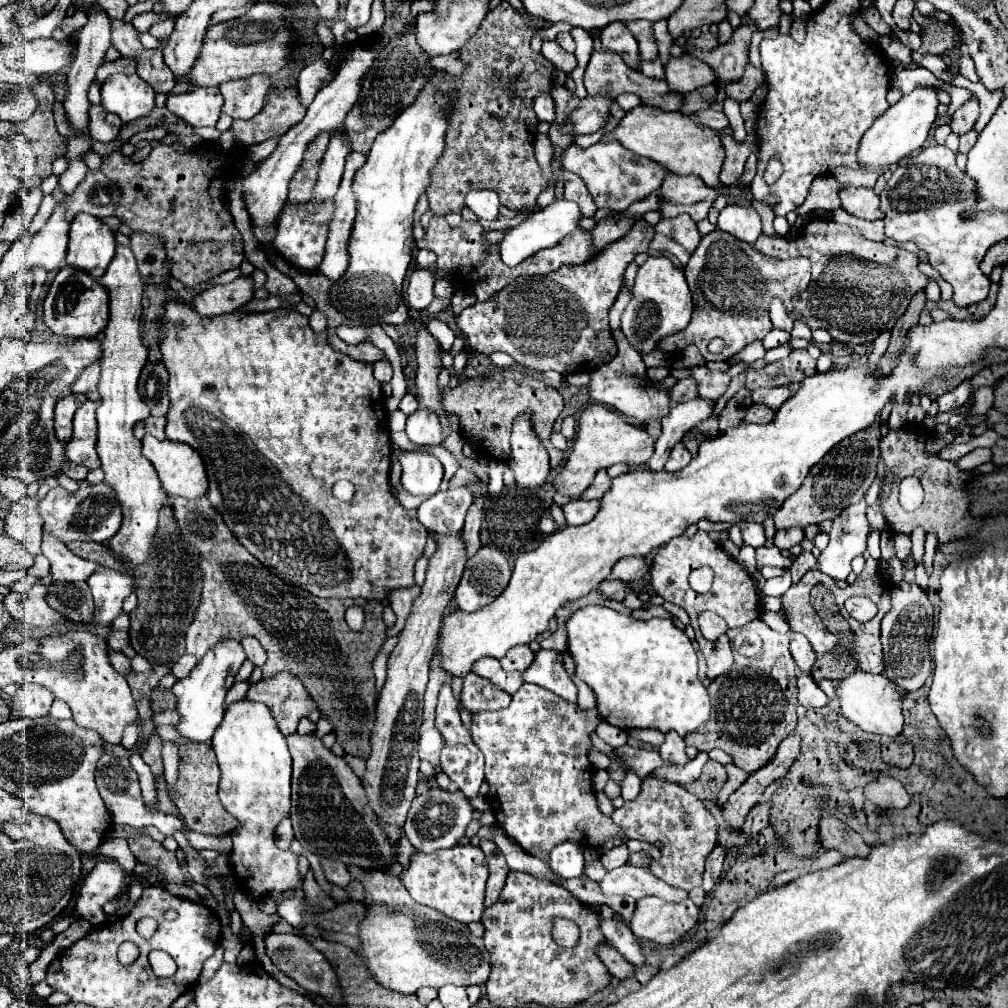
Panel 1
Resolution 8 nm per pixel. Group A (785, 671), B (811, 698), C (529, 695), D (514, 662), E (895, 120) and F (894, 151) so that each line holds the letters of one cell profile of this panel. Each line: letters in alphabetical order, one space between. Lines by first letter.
A
B
C
D
E F

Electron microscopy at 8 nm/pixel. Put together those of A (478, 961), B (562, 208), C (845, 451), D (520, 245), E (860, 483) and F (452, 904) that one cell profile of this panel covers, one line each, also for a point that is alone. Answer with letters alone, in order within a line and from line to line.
A
B D
C E
F

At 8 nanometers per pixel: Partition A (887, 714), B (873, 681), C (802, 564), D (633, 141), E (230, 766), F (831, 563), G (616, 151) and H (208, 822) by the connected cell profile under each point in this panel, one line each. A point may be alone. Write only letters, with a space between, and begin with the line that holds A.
A B
C
D
E
F
G
H

